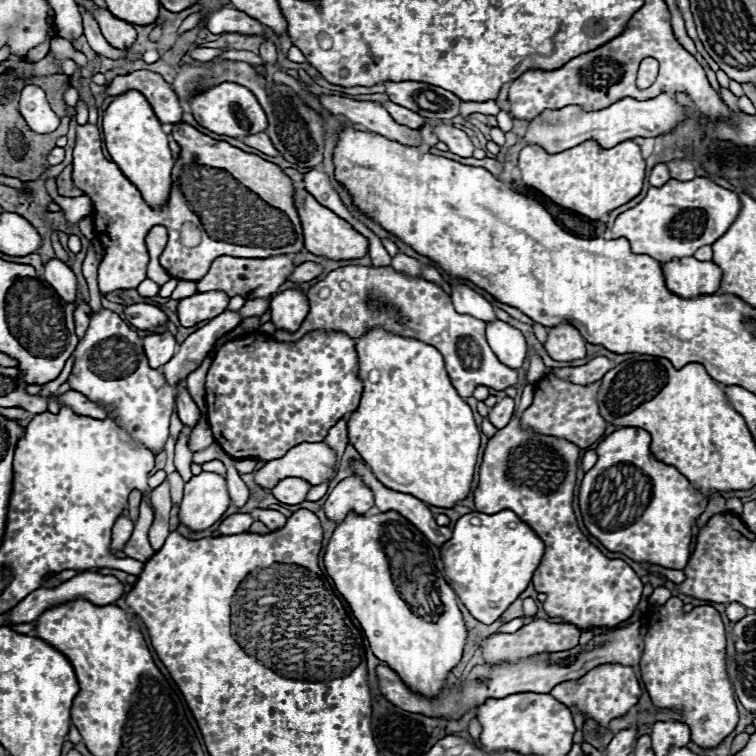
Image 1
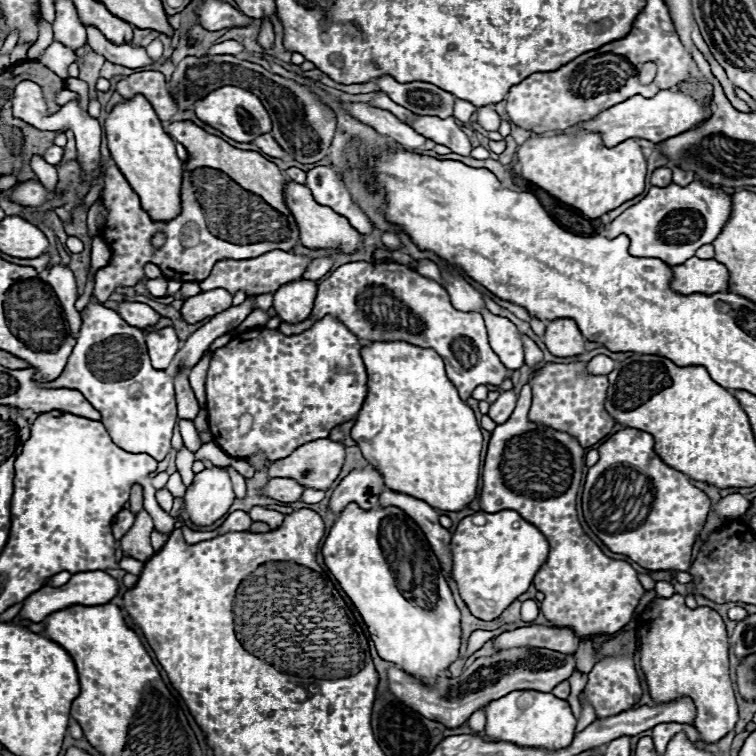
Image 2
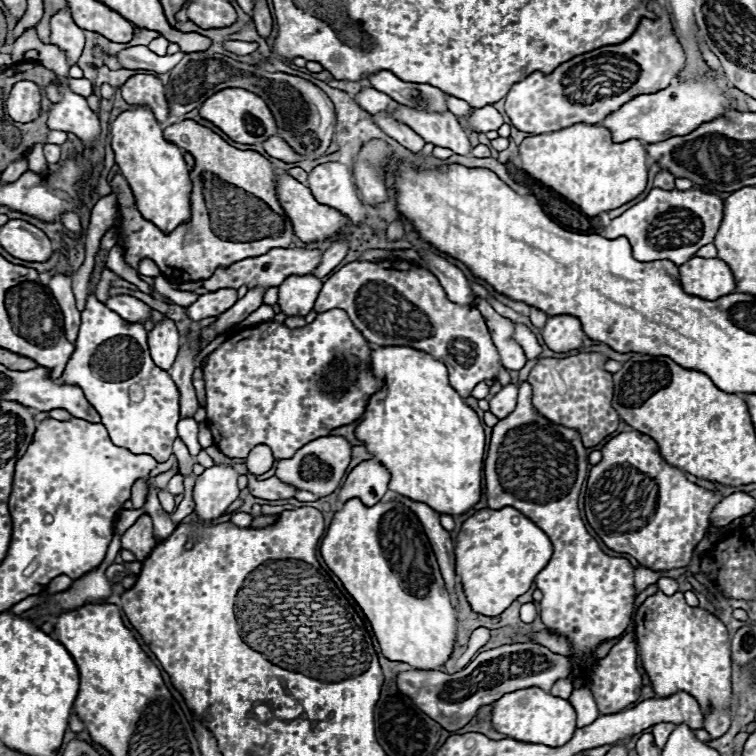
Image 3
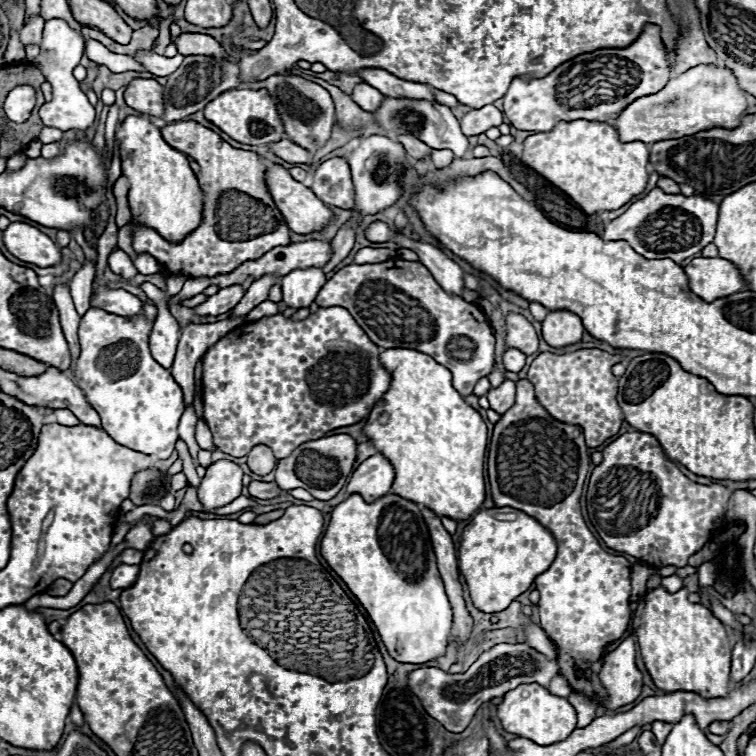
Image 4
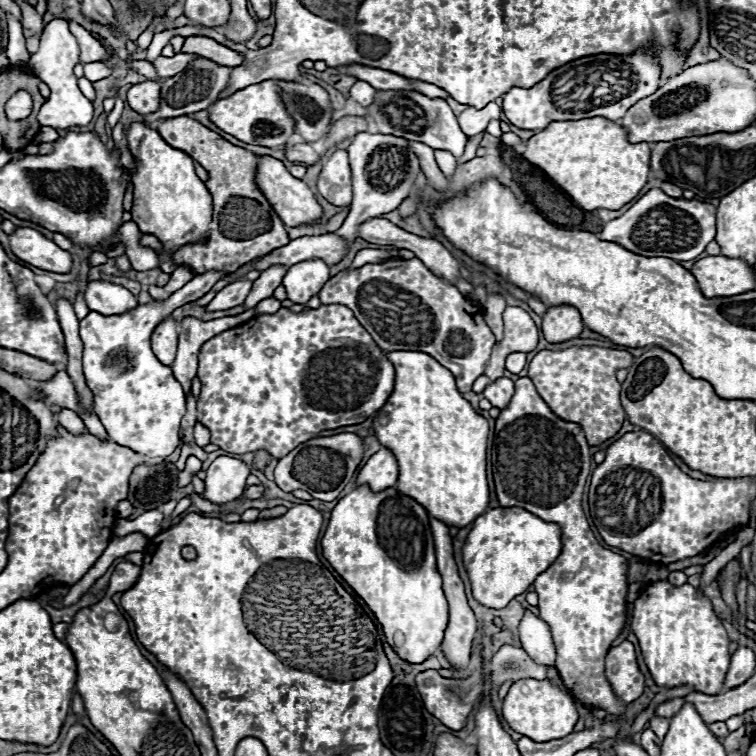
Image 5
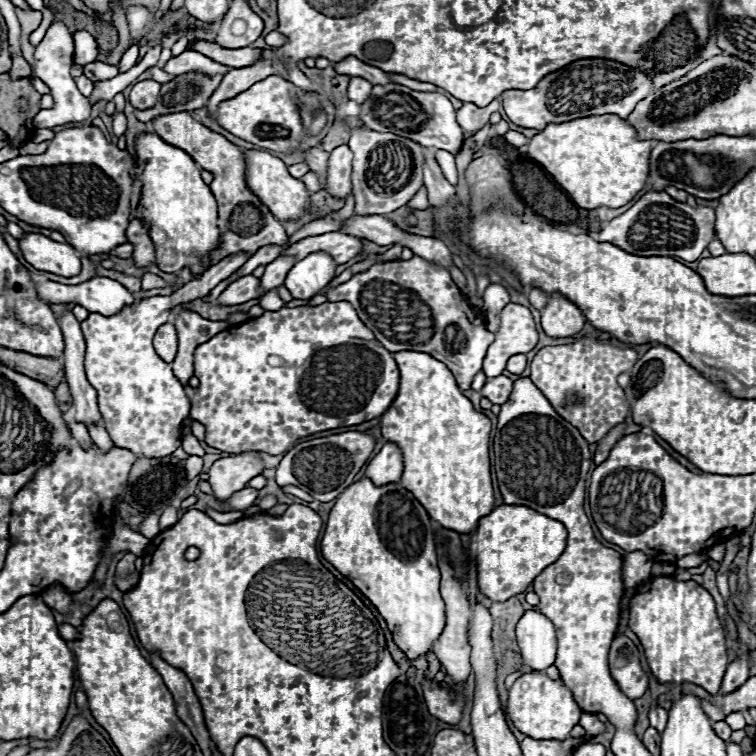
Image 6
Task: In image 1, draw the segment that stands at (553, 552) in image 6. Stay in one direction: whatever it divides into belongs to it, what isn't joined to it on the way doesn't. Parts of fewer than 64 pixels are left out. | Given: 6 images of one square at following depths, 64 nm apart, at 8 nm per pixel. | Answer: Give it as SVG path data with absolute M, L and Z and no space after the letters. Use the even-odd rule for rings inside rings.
M470 512L456 522L454 536L442 544L440 560L444 564L446 580L470 614L484 624L492 624L528 588L544 550L546 546L540 536L514 512ZM474 518L480 520L478 526L472 524Z

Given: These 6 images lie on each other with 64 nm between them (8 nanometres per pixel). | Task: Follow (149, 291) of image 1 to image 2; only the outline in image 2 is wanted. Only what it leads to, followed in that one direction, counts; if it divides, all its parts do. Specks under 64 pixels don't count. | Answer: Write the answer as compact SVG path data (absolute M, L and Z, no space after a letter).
M154 278L154 280L148 280L148 282L146 282L146 288L148 288L150 294L156 296L156 298L168 296L168 280L166 280L166 278Z

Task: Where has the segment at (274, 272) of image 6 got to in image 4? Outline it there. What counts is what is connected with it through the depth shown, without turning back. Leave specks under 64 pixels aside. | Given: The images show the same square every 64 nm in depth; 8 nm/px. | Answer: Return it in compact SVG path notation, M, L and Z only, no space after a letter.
M262 276L260 280L254 280L252 286L246 290L244 298L234 306L230 318L236 318L236 316L246 316L252 308L256 308L260 302L268 300L268 294L270 294L270 288L274 284L278 284L278 276Z

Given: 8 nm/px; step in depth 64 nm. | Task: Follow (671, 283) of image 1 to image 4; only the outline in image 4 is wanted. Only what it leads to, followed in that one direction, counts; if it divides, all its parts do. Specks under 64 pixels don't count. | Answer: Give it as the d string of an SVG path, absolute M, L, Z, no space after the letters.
M720 256L694 258L688 266L684 266L684 270L690 280L690 290L706 302L732 296L746 288L738 266Z

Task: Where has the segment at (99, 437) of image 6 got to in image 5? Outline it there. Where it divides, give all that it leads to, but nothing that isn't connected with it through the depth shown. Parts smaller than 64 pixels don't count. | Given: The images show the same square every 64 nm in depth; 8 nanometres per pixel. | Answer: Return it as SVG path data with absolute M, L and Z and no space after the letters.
M82 412L82 414L80 414L80 418L84 420L84 424L86 424L88 432L92 432L94 436L100 436L100 440L106 440L106 438L108 438L108 436L106 436L106 430L104 430L104 426L102 426L102 422L100 422L94 414Z

